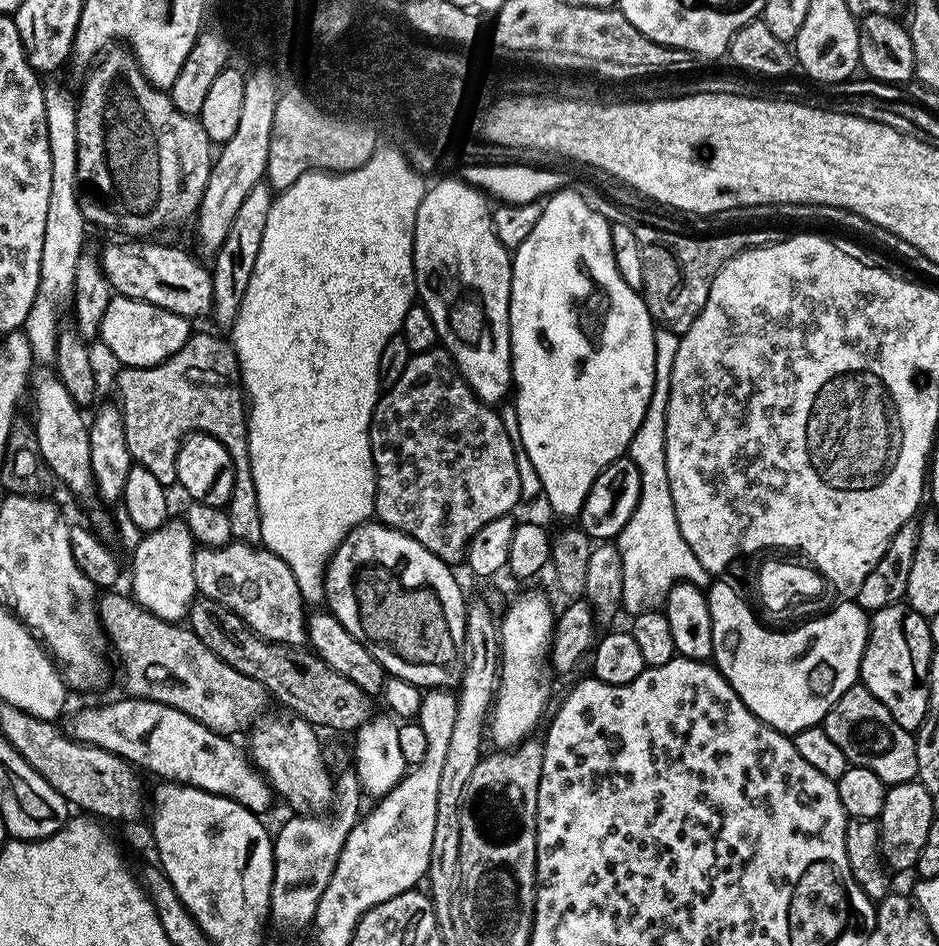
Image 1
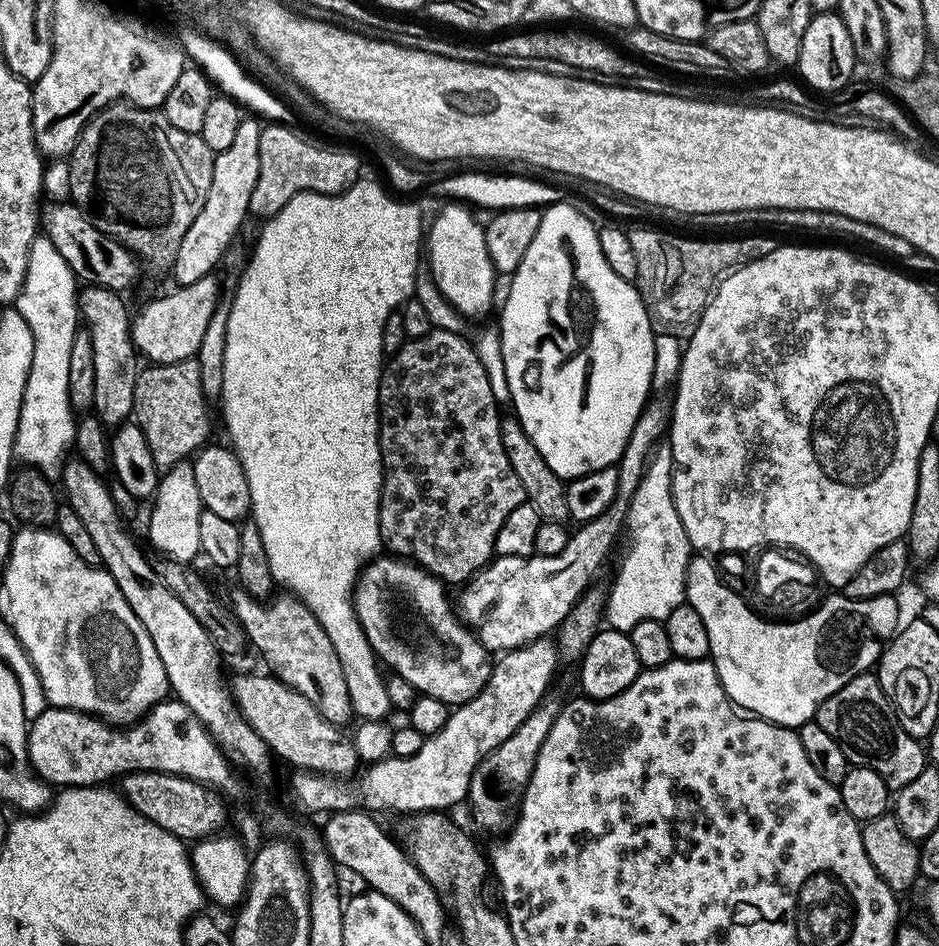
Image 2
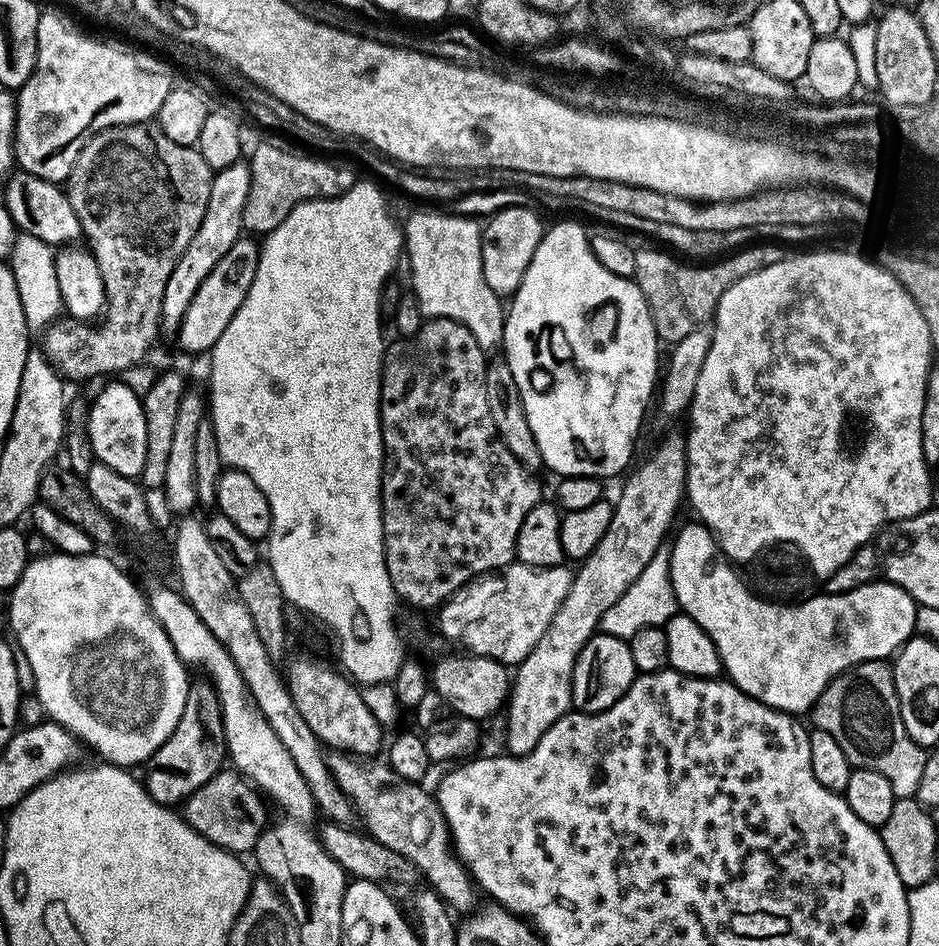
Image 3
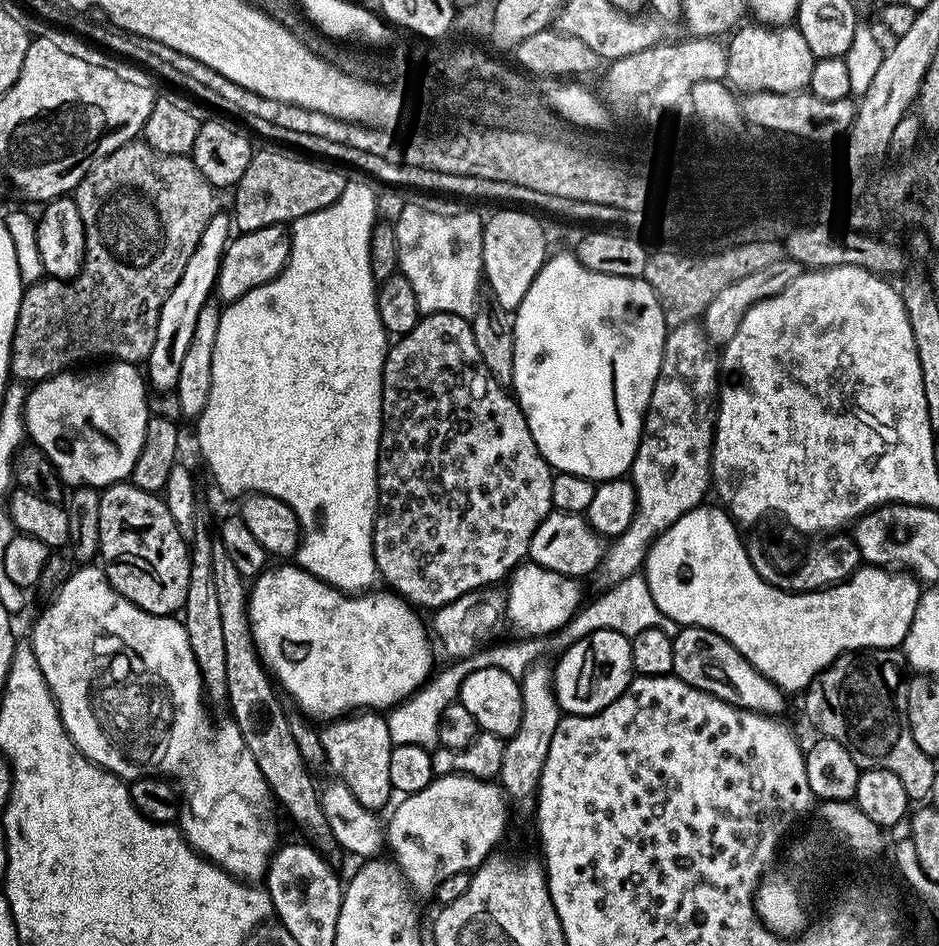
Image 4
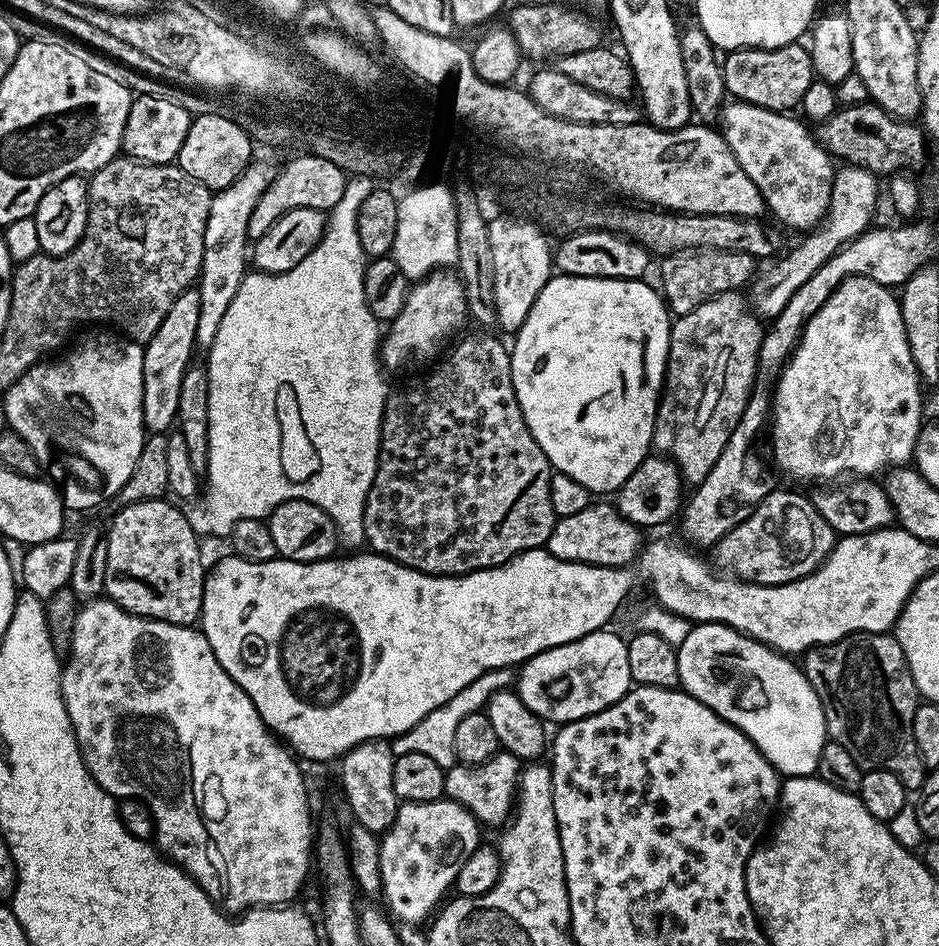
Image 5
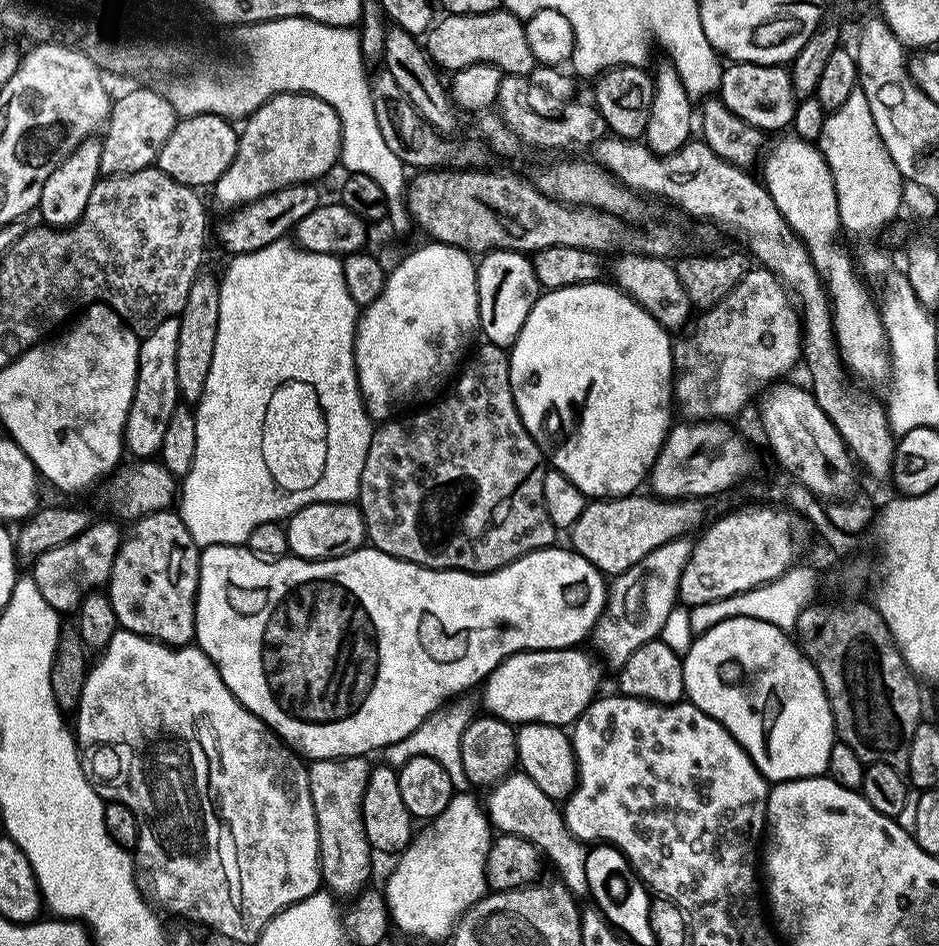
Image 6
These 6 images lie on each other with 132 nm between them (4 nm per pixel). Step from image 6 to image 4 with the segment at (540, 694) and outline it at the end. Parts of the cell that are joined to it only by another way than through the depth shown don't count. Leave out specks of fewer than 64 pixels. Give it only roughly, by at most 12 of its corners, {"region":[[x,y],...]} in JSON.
{"region":[[598,630],[552,678],[561,713],[592,716],[634,679],[629,637]]}

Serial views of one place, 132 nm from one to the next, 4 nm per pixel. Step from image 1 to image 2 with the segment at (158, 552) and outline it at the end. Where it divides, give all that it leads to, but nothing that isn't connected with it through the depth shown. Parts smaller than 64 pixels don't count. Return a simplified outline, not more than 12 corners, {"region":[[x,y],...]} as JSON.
{"region":[[192,460],[160,477],[148,540],[179,564],[201,555]]}

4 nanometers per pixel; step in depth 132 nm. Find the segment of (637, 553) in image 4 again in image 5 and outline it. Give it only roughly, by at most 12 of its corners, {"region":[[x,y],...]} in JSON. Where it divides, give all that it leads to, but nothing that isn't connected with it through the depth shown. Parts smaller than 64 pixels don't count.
{"region":[[740,290],[671,321],[652,448],[685,485],[726,450],[758,380]]}

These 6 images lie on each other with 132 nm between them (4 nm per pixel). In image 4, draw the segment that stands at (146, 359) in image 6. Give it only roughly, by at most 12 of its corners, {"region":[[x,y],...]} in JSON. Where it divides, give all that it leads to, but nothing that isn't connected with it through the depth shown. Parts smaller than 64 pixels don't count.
{"region":[[217,210],[162,302],[146,361],[153,389],[175,389],[233,232]]}

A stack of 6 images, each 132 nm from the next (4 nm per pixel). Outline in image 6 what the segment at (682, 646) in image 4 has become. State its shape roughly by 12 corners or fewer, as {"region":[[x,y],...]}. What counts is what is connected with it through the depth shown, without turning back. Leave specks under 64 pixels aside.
{"region":[[735,616],[685,697],[765,780],[827,773],[832,706],[789,633]]}

